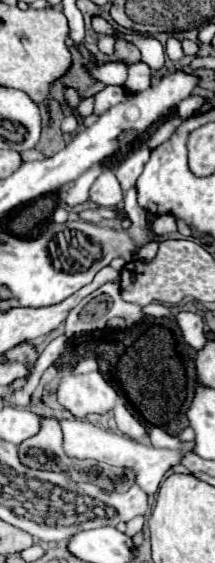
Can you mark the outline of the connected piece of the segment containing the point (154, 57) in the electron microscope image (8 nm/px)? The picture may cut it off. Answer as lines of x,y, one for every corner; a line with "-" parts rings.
124,32
120,38
126,38
128,42
136,44
136,46
140,48
140,52
142,52
142,62
146,62
150,68
158,70
158,68
164,66
164,60
166,60
166,56
164,56
164,46
162,46
158,40
154,40
152,36
142,36
142,34

